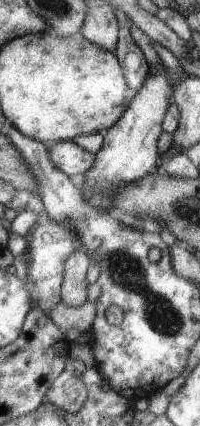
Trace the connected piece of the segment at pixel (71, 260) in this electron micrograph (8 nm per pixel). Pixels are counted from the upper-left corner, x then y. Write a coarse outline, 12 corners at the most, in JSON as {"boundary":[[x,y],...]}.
{"boundary":[[84,249],[72,253],[63,274],[62,301],[70,307],[87,300]]}

